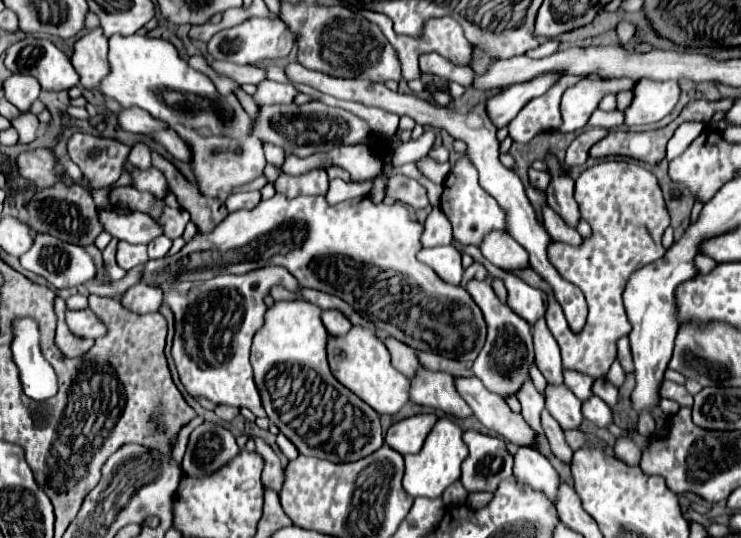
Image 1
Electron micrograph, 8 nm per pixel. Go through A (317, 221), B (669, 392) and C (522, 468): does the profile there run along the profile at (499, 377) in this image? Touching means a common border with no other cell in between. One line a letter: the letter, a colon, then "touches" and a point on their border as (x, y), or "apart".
A: touches (484, 321)
B: apart
C: apart

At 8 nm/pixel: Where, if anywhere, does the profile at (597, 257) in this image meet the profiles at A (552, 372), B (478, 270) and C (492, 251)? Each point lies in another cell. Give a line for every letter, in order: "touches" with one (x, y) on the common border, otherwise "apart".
A: touches (555, 340)
B: apart
C: touches (519, 268)

